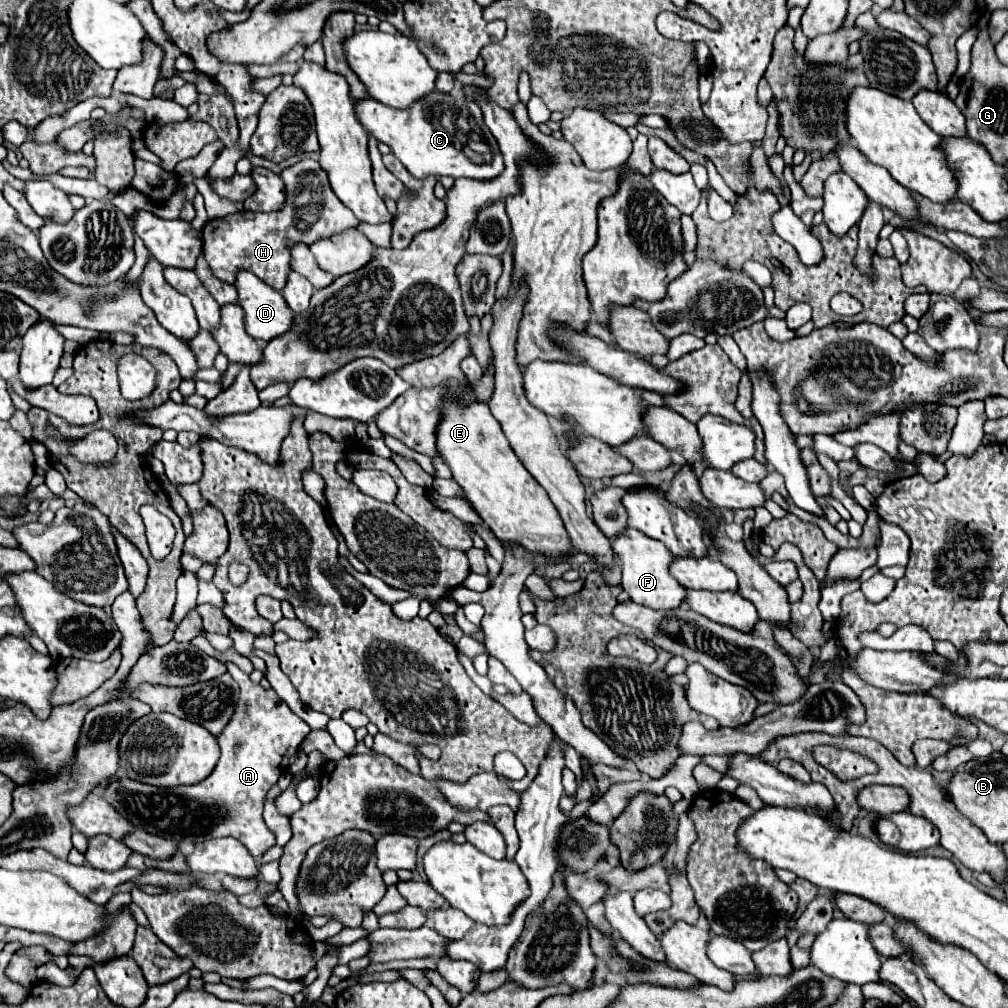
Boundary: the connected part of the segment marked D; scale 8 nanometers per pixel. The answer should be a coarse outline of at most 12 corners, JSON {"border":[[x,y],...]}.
{"border":[[251,272],[235,288],[247,334],[269,342],[293,322],[281,292]]}

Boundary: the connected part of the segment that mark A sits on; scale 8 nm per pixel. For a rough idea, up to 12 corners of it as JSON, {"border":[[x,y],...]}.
{"border":[[241,686],[199,784],[111,778],[133,826],[195,844],[275,844],[265,794],[311,728],[275,690]]}

